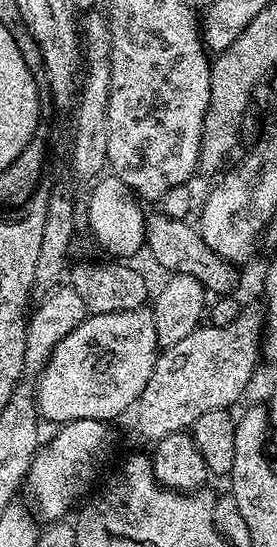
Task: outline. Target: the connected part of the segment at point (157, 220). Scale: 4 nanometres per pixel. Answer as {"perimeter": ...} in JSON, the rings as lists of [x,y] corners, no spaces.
{"perimeter":[[[154,211],[154,214],[145,216],[144,222],[144,238],[146,249],[149,249],[153,259],[168,273],[188,274],[196,278],[204,286],[205,290],[213,296],[229,296],[233,294],[239,281],[240,275],[237,271],[239,269],[233,262],[226,261],[221,258],[216,252],[210,250],[202,239],[199,230],[187,220],[170,219],[165,213]]]}

